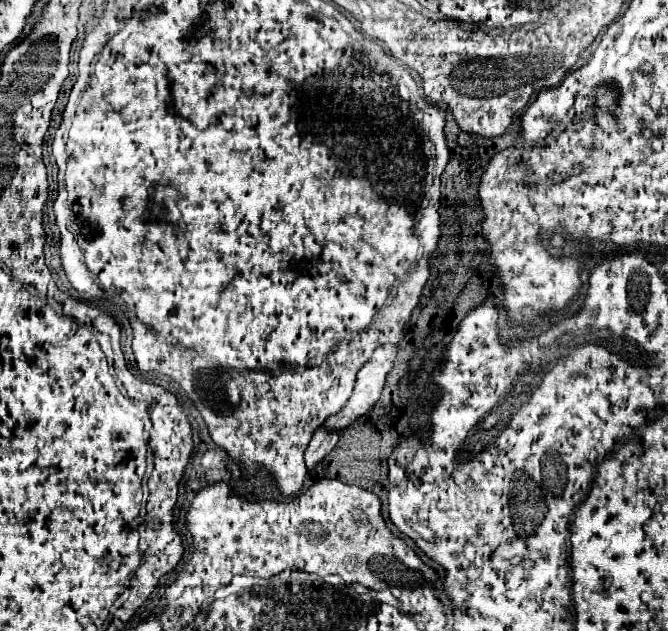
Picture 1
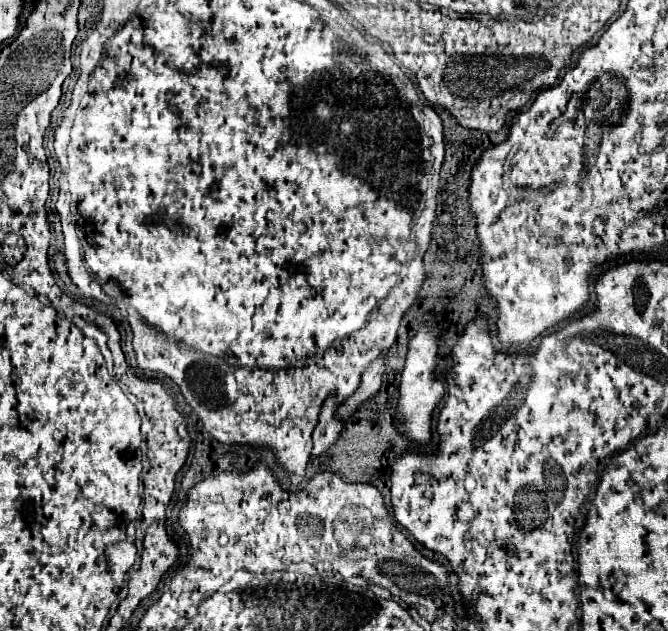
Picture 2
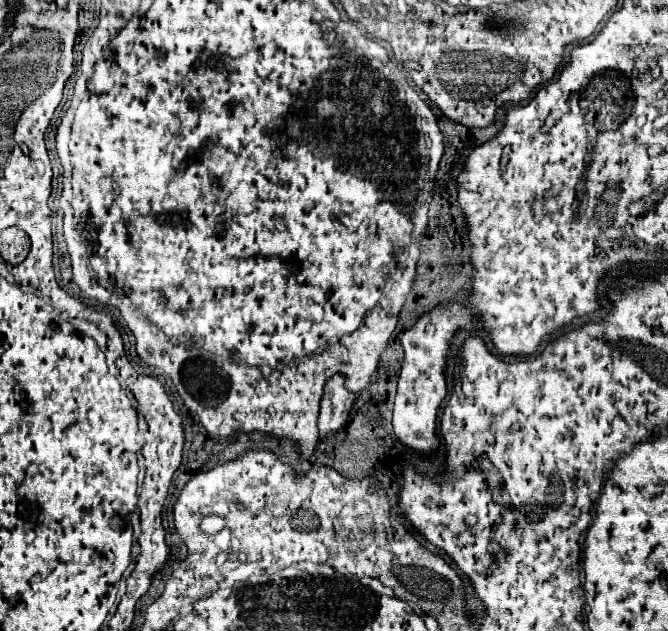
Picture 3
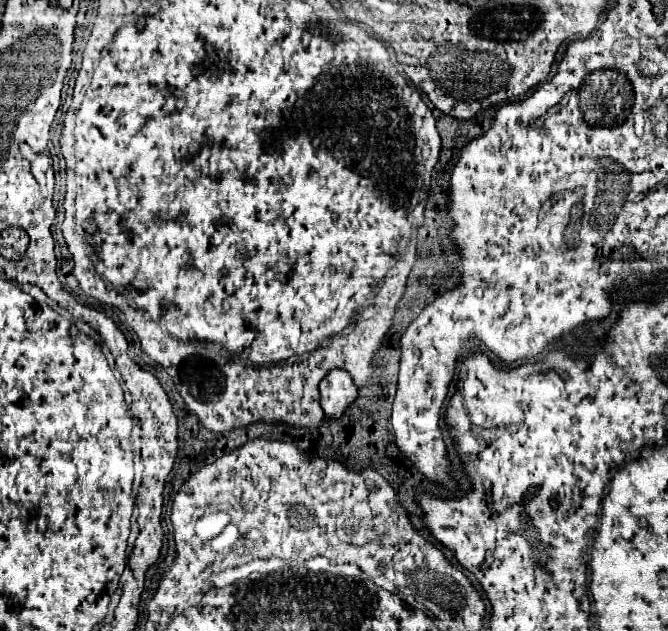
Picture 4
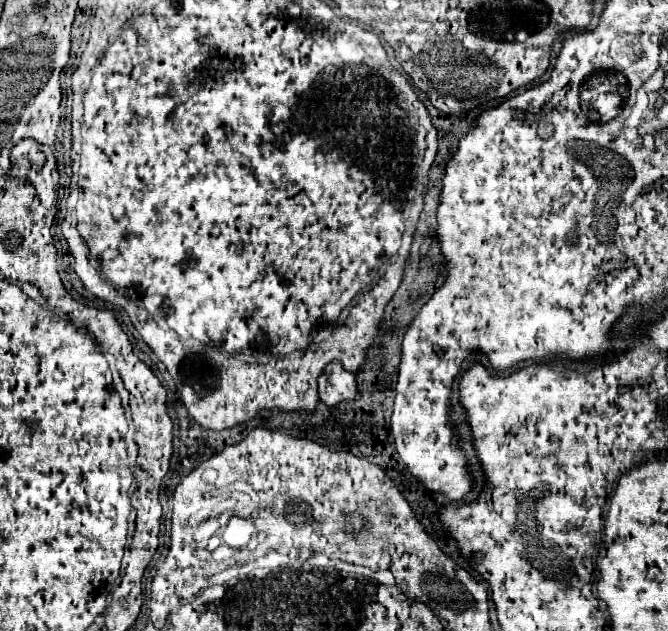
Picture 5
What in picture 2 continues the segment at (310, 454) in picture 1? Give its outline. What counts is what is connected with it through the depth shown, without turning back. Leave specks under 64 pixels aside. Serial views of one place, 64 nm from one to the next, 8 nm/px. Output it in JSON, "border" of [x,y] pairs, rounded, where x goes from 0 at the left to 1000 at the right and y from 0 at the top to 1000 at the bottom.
{"border":[[[491,631],[482,653],[479,653],[479,669],[467,685],[470,707],[467,707],[467,723],[464,726],[479,723],[482,716],[488,716],[506,697],[506,688],[512,681],[512,669],[500,659],[503,647],[506,643],[497,637],[497,631]]]}

